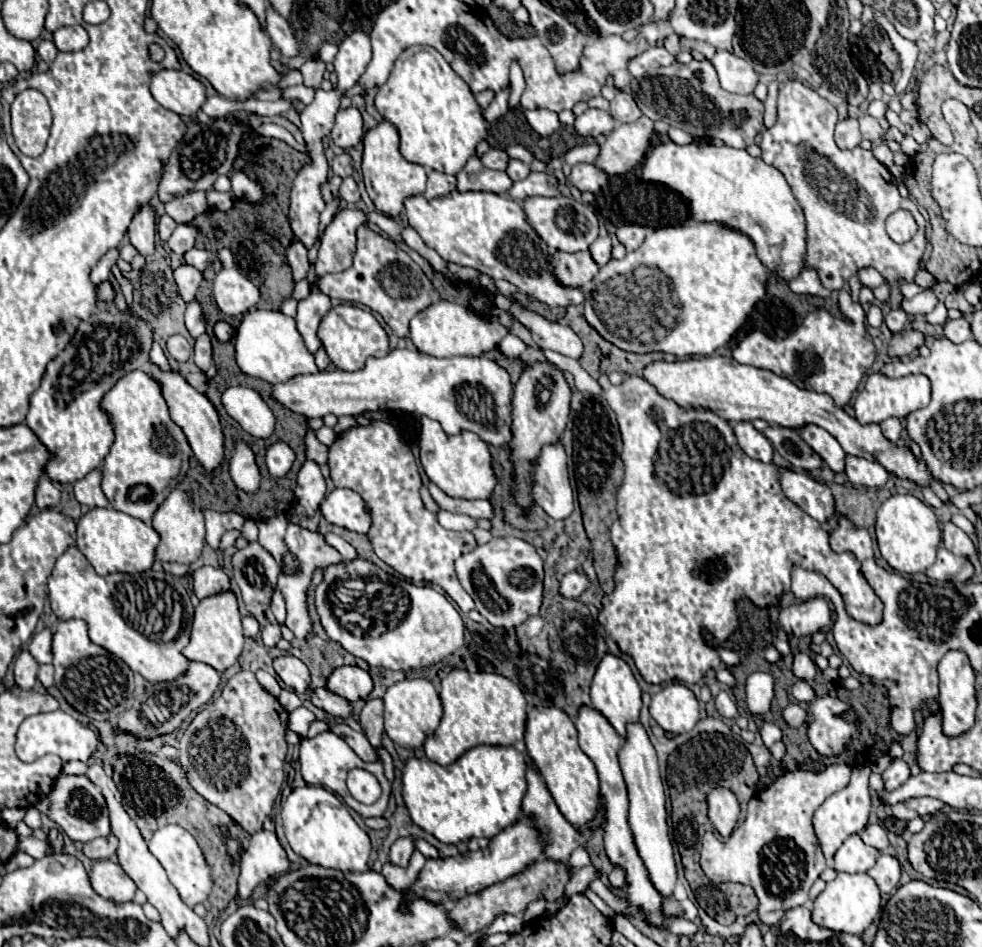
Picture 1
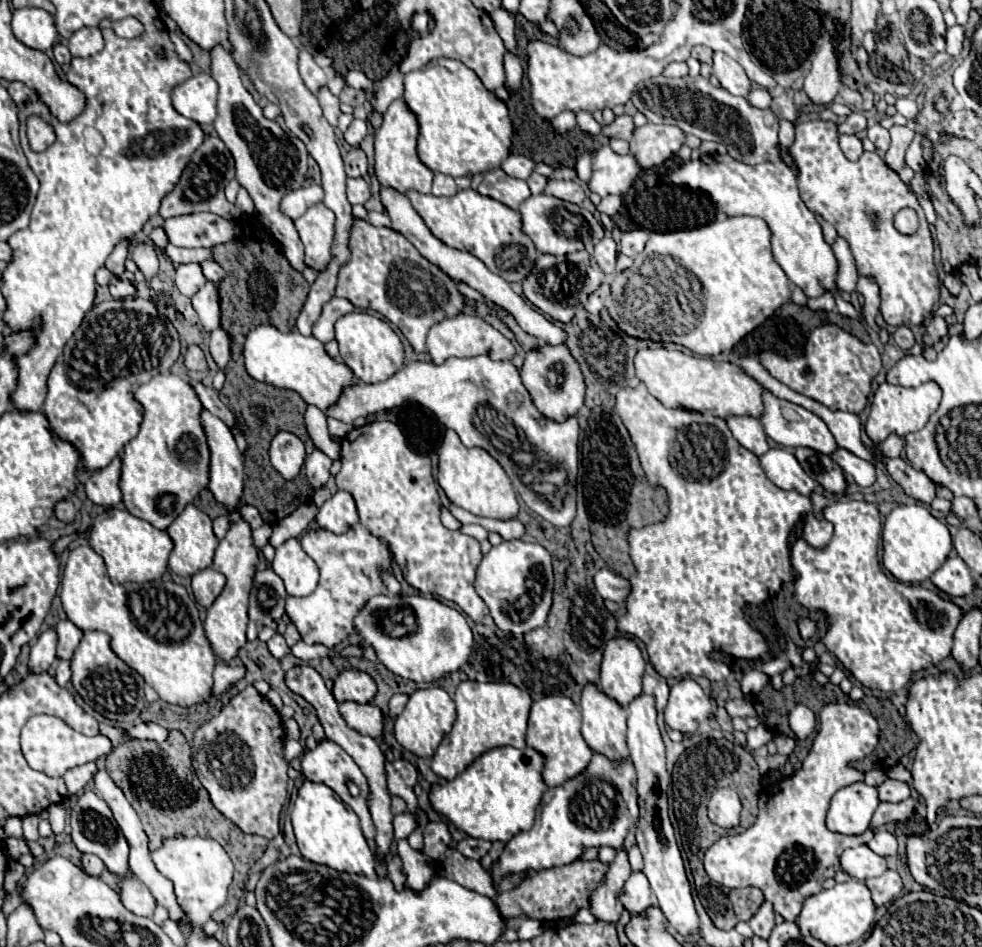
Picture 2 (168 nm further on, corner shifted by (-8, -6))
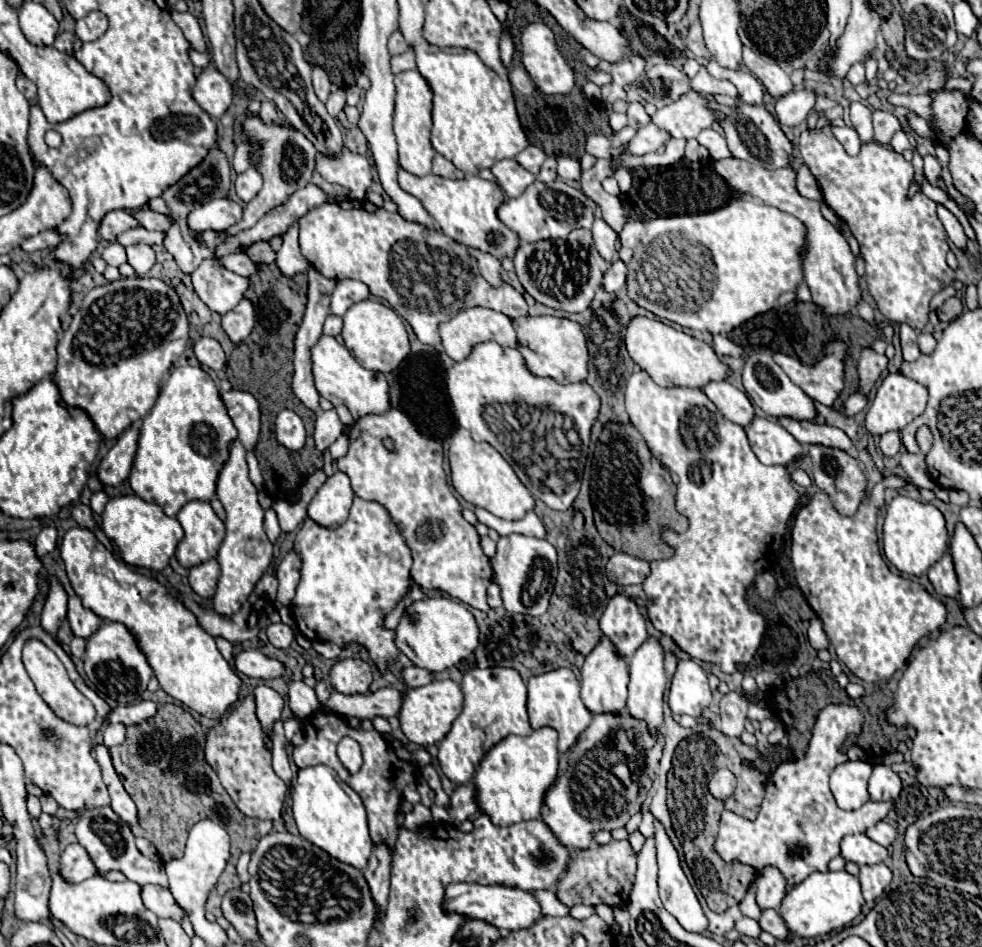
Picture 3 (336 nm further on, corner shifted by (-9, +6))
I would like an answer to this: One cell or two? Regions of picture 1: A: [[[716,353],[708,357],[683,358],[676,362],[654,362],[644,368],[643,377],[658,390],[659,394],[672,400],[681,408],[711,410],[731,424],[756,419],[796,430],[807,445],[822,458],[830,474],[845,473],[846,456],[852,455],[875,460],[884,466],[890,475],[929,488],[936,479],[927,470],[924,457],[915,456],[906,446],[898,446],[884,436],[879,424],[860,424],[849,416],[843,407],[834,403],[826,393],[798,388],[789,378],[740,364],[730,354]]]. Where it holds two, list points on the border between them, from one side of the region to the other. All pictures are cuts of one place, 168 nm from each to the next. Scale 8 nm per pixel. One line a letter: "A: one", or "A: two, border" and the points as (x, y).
A: two, border (796, 430), (808, 424), (819, 425), (838, 442), (847, 454)

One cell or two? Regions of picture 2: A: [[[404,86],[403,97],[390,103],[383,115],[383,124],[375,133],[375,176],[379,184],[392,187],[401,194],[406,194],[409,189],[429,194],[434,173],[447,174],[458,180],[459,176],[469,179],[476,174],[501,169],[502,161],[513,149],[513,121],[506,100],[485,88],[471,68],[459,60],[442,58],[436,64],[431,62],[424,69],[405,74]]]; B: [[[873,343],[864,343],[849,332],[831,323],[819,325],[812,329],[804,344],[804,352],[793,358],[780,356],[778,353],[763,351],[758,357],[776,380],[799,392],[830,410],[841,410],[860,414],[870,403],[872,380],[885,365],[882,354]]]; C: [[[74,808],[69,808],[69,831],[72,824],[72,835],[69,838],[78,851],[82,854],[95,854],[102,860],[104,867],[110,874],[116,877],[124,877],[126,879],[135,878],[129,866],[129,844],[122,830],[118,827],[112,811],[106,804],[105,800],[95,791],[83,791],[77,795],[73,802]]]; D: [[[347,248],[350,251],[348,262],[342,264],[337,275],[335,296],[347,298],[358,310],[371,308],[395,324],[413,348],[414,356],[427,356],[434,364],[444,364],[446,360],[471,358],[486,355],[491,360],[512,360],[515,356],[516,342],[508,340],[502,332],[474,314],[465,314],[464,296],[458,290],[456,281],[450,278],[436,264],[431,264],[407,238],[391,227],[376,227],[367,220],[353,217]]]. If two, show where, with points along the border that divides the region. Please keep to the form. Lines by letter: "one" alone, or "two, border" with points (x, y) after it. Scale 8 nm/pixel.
A: two, border (403, 97), (402, 99), (416, 116), (418, 123), (417, 156), (433, 173)
B: one
C: one
D: two, border (462, 312), (446, 317), (427, 332), (425, 340), (426, 354)

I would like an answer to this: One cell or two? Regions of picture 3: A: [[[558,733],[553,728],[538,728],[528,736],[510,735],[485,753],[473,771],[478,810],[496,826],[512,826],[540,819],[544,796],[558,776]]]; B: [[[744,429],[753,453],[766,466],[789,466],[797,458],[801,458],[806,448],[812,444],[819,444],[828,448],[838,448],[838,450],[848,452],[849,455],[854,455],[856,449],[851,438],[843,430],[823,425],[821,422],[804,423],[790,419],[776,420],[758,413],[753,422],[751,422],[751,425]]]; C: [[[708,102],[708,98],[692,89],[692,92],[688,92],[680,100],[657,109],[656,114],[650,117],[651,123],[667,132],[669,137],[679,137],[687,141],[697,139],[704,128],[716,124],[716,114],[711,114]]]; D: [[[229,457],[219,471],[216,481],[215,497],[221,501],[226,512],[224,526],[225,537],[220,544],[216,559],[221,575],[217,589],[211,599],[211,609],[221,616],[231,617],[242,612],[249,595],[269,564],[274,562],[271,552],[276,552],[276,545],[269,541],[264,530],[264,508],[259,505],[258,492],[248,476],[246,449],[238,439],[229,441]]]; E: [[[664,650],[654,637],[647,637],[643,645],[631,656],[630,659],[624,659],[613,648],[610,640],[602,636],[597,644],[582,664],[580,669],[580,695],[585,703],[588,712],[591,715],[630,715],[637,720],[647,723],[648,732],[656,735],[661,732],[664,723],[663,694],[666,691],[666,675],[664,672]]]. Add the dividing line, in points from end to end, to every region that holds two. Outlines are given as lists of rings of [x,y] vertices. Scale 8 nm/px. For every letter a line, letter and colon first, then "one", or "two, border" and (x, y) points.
A: one
B: two, border (777, 420), (792, 435), (805, 449)
C: one
D: one
E: two, border (626, 659), (629, 681), (627, 684), (625, 706), (628, 714)

